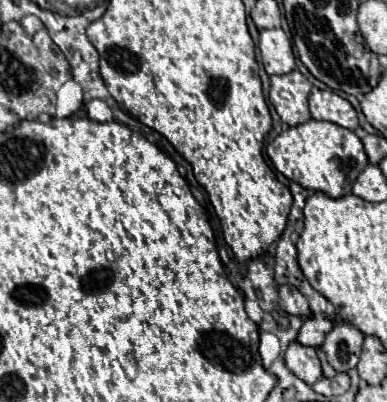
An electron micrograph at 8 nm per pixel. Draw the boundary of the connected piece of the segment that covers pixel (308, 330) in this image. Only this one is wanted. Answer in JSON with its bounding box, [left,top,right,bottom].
[296,319,334,347]

